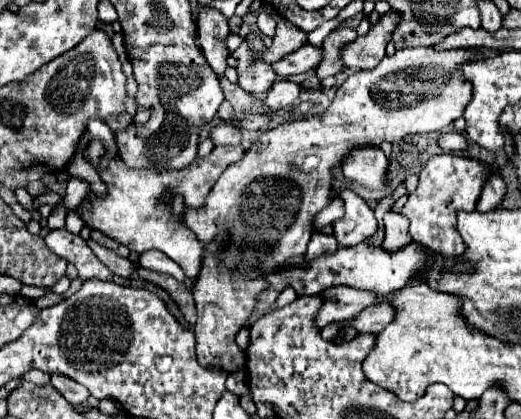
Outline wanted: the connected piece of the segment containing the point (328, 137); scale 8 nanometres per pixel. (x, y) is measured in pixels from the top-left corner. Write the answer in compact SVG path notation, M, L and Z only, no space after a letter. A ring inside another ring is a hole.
M434 47L400 49L392 57L386 55L374 69L358 71L350 75L338 87L334 101L322 115L300 119L300 121L288 121L266 131L254 143L254 147L244 155L242 161L226 167L226 171L220 175L220 179L208 193L206 207L188 209L184 213L186 225L204 243L212 241L212 237L226 227L232 235L232 245L228 245L220 255L206 255L198 281L194 285L194 299L198 309L194 335L196 335L196 355L202 367L218 367L226 373L232 373L232 371L238 371L242 365L246 365L246 355L234 343L234 337L250 317L258 301L258 295L268 287L262 273L272 273L274 269L282 267L286 261L306 253L306 245L312 235L312 221L316 213L322 211L332 201L330 171L336 163L338 165L342 163L342 157L346 157L346 151L362 145L380 145L382 141L394 143L406 137L408 133L414 135L414 133L440 131L452 125L458 117L462 117L472 95L472 83L462 77L458 67L462 63L480 61L480 59L484 59L482 51L470 51L470 49L438 51ZM250 271L260 271L260 275L256 279L246 279L244 275Z

